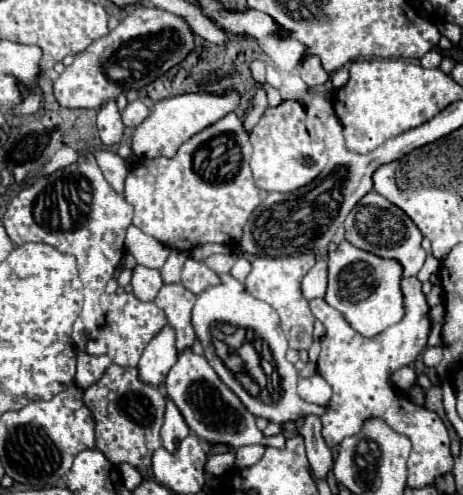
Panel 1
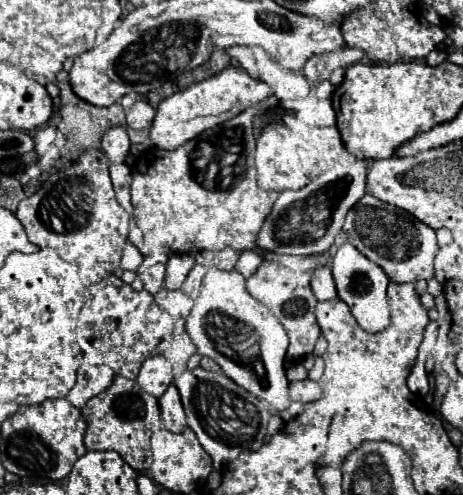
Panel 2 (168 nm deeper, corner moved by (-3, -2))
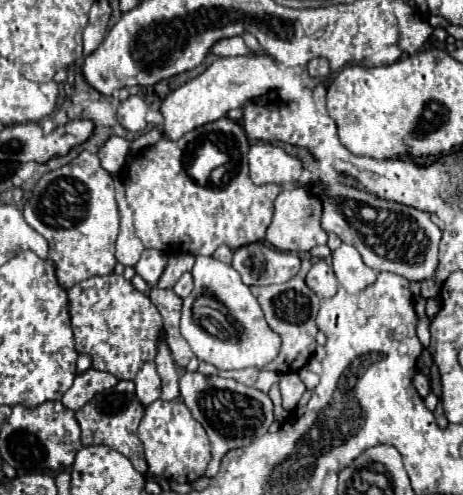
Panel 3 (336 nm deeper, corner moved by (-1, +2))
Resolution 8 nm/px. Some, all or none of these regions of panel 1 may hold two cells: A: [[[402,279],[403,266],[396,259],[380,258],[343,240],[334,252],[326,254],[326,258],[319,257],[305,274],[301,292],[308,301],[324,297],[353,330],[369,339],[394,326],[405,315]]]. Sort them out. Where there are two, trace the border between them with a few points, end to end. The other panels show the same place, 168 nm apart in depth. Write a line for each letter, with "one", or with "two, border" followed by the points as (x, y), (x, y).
A: two, border (326, 257), (327, 285), (324, 296)

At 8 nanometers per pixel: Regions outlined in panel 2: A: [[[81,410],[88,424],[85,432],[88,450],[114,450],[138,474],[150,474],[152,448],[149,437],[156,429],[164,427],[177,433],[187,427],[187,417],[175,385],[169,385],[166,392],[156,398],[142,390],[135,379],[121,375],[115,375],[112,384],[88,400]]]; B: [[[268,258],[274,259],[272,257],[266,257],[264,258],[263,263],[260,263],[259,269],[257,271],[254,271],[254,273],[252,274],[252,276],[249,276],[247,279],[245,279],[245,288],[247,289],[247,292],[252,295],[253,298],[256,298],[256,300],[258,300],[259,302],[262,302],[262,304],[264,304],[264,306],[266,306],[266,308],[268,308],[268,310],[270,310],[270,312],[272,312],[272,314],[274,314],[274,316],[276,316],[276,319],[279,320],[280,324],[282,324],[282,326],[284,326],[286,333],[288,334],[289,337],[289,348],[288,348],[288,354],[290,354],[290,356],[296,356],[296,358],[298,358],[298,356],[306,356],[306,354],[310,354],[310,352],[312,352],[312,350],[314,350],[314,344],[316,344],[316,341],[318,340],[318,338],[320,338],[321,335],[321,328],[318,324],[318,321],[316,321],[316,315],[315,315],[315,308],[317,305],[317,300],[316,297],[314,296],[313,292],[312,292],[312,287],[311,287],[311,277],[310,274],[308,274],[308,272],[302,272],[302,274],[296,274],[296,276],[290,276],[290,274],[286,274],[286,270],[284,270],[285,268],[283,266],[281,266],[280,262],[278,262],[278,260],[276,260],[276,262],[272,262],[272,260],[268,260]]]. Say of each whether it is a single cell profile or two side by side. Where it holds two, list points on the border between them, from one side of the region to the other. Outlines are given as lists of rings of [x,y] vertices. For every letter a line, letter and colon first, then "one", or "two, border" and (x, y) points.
A: two, border (159, 398), (158, 404), (162, 426)
B: one

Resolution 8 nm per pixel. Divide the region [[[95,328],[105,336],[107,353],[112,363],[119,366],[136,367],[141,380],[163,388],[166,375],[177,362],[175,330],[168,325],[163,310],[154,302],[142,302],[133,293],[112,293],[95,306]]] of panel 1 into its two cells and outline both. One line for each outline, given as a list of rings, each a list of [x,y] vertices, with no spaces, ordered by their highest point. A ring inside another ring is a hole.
[[[126,291],[112,293],[97,302],[95,306],[95,328],[105,336],[107,353],[112,363],[119,366],[136,367],[147,344],[157,334],[158,330],[168,325],[163,310],[160,310],[154,302],[142,302],[133,293]]]
[[[169,325],[157,331],[147,344],[136,366],[141,380],[163,388],[166,375],[177,362],[178,349],[175,348],[175,330]]]

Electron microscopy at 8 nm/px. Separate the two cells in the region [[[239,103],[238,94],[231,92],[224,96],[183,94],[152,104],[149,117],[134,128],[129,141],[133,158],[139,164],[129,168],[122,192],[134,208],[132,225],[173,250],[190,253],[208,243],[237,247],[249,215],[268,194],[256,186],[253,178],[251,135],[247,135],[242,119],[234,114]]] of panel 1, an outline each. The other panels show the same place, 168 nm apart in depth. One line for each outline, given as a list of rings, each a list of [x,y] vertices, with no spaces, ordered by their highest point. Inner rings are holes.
[[[235,92],[215,96],[214,94],[183,94],[163,99],[151,106],[149,117],[134,128],[129,141],[135,160],[153,158],[173,158],[180,146],[205,128],[215,124],[236,109],[240,98]]]
[[[232,111],[182,144],[175,157],[137,160],[139,166],[129,168],[122,192],[134,208],[132,225],[173,250],[190,253],[197,246],[208,243],[237,247],[249,215],[268,194],[255,184],[250,167],[250,141],[251,135],[243,129],[242,119]]]

